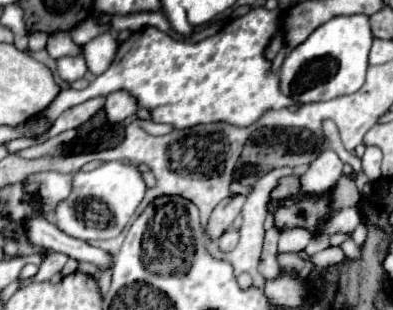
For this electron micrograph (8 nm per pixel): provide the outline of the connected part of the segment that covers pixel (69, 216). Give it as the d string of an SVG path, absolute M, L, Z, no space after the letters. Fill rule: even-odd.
M109 161L93 171L79 171L73 175L69 197L55 209L55 223L63 233L83 241L117 237L141 203L145 189L147 185L135 165Z

